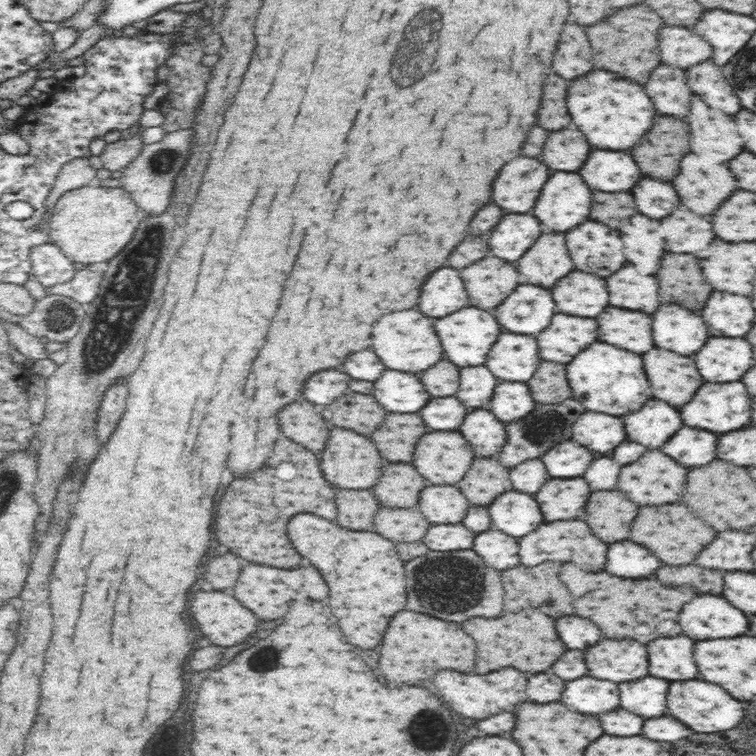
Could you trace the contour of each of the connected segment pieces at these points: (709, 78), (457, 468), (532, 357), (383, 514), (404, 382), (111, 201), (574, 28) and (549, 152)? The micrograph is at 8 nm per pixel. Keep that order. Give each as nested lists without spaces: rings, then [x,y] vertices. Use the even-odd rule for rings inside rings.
[[[712,60],[694,66],[694,70],[686,70],[686,78],[688,86],[698,96],[702,96],[708,106],[720,108],[726,114],[736,114],[738,110],[742,110],[738,98],[732,96],[732,88],[728,86],[726,78],[720,74],[720,68]]]
[[[434,431],[418,442],[416,470],[432,484],[458,485],[476,457],[472,445],[459,431]]]
[[[500,334],[490,350],[486,366],[500,381],[528,382],[540,364],[538,344],[534,336]]]
[[[382,508],[374,518],[374,530],[384,538],[398,542],[422,540],[428,530],[428,519],[416,510]]]
[[[385,369],[374,381],[372,396],[388,412],[414,414],[432,398],[417,373]]]
[[[97,183],[64,193],[51,210],[47,224],[51,243],[78,267],[114,258],[135,236],[141,211],[123,189],[100,187]]]
[[[566,24],[566,30],[562,32],[560,42],[558,42],[558,50],[556,50],[556,56],[552,62],[552,70],[556,74],[560,74],[562,78],[570,80],[570,78],[578,78],[582,74],[588,74],[592,68],[594,68],[592,50],[590,50],[590,42],[586,38],[586,30],[578,24]],[[570,36],[582,36],[584,54],[578,52],[578,46],[572,42]]]
[[[560,130],[548,136],[542,162],[552,170],[576,172],[588,160],[590,150],[592,148],[580,130]]]

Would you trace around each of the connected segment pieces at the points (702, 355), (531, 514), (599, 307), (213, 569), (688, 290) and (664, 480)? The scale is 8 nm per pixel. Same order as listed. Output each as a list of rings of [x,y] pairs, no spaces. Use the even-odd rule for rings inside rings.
[[[710,338],[694,360],[706,382],[736,382],[754,366],[752,344],[742,338]]]
[[[517,490],[506,491],[486,506],[494,529],[514,538],[522,538],[534,532],[544,523],[540,503],[536,497]]]
[[[572,272],[552,288],[556,312],[574,314],[582,318],[596,318],[608,306],[606,282],[600,276],[586,272]]]
[[[224,554],[224,556],[212,558],[206,566],[206,580],[212,584],[214,590],[232,588],[238,580],[242,566],[244,566],[242,560],[234,554]]]
[[[666,254],[656,274],[660,298],[664,304],[680,304],[690,310],[702,310],[712,286],[704,280],[700,260],[690,254]]]
[[[650,450],[646,452],[640,460],[628,464],[622,468],[620,478],[618,478],[618,488],[638,506],[650,506],[650,504],[670,504],[670,502],[680,502],[684,494],[684,484],[686,484],[688,468],[672,460],[670,456]]]

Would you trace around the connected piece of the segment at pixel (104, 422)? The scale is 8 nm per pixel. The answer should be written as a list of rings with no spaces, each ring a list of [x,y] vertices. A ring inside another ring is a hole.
[[[118,382],[116,386],[112,386],[104,398],[102,398],[102,406],[98,406],[98,426],[96,426],[96,432],[98,432],[98,438],[100,442],[106,442],[110,438],[110,434],[116,430],[120,418],[122,418],[122,412],[126,408],[126,386],[124,382]]]

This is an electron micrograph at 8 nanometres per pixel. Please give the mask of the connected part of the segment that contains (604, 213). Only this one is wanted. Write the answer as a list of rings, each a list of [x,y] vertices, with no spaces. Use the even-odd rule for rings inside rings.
[[[592,192],[594,204],[590,218],[596,222],[602,222],[612,228],[620,228],[622,220],[638,214],[634,198],[630,194],[602,194]]]

